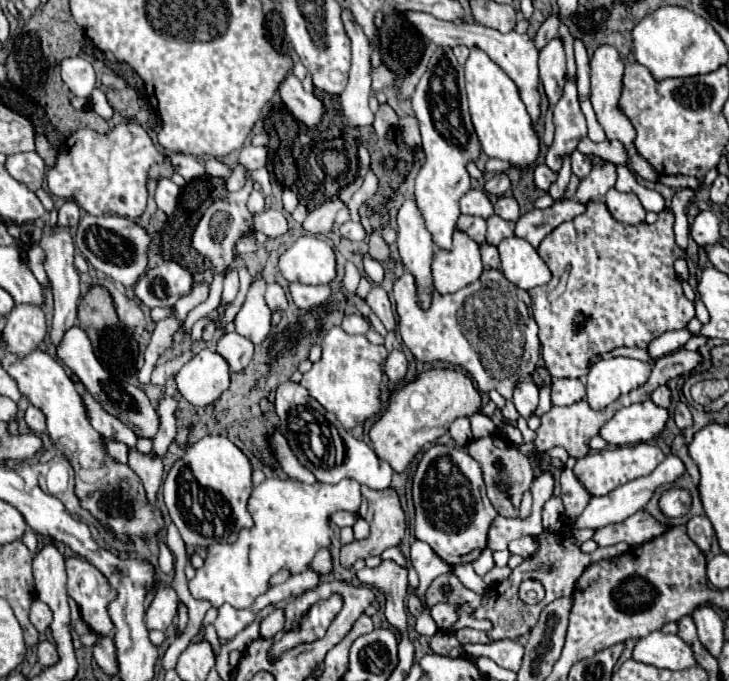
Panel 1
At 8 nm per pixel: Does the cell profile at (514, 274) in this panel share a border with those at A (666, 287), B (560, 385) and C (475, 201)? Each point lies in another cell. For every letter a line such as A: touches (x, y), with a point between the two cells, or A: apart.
A: touches (547, 267)
B: apart
C: apart

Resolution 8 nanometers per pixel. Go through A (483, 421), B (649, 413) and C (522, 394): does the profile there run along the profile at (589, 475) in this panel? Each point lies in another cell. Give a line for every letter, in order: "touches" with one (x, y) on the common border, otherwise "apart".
A: apart
B: touches (629, 444)
C: apart

